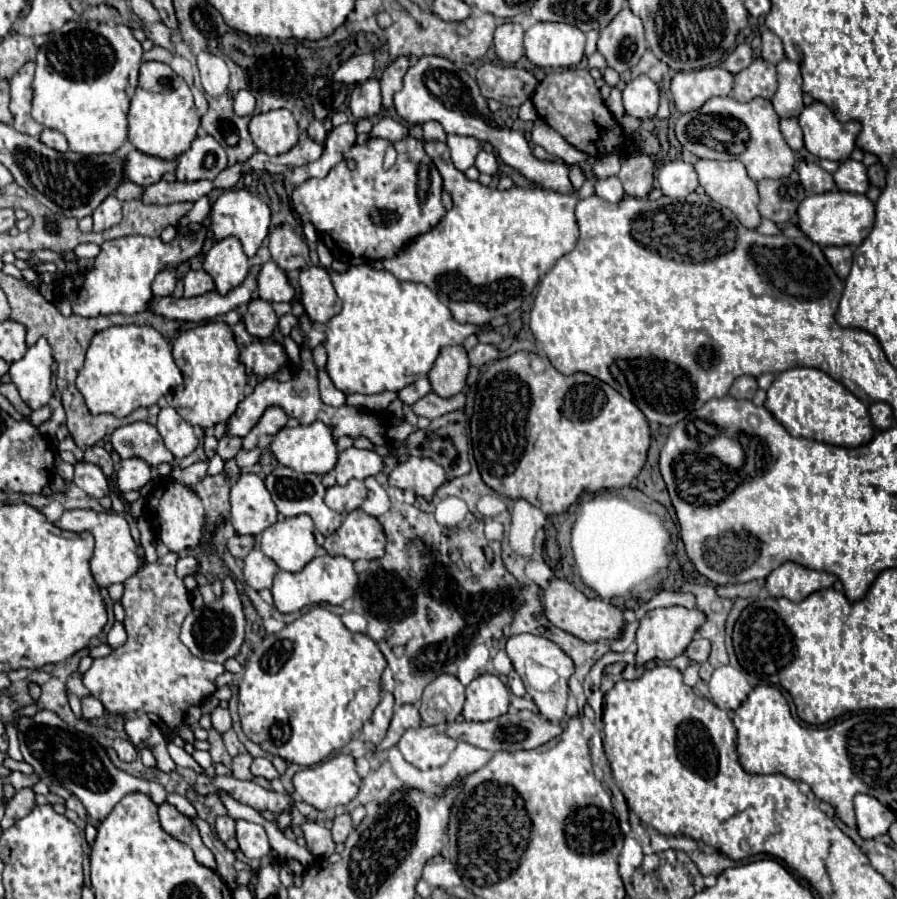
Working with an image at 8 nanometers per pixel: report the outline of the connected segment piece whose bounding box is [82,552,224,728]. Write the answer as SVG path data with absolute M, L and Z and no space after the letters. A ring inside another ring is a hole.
M168 552L154 564L144 564L124 582L122 606L126 610L124 626L128 640L124 646L112 650L110 656L96 658L82 676L90 696L98 698L112 716L146 712L156 714L170 728L178 728L184 724L190 706L200 706L204 698L216 692L214 680L224 672L224 666L192 656L178 640L180 626L192 612L192 604L184 582L174 572L176 560L178 554Z

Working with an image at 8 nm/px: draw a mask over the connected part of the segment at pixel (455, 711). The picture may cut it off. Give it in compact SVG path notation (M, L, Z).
M442 674L440 678L432 680L424 694L420 716L428 726L436 724L450 724L462 712L464 706L464 686L456 676Z

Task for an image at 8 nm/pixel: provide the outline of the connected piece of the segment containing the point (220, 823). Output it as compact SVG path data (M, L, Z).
M230 816L216 818L216 834L218 834L218 838L222 842L226 842L228 838L232 838L236 834L236 830L234 830L234 818L230 818Z

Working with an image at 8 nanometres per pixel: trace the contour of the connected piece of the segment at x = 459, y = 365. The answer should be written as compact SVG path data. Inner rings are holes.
M448 346L440 350L432 370L428 372L428 380L432 384L432 392L442 398L452 398L462 392L468 376L468 354L462 346Z

